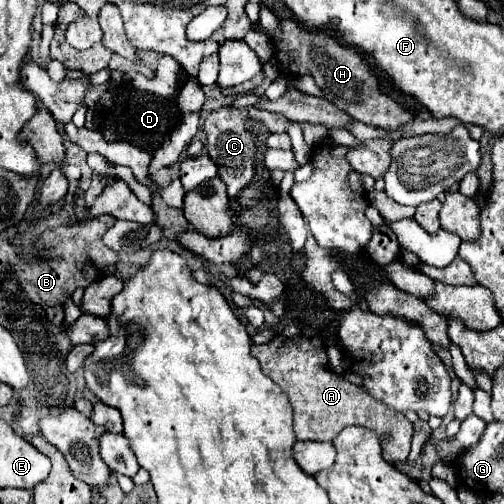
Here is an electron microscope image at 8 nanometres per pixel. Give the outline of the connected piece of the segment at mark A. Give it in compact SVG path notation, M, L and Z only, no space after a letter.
M293 322L267 344L253 344L251 354L261 362L263 372L289 396L295 412L297 440L333 440L345 426L363 426L377 432L387 462L407 460L413 424L401 412L393 412L393 408L385 408L385 404L373 400L361 386L351 384L343 376L333 376L325 342L316 329Z

